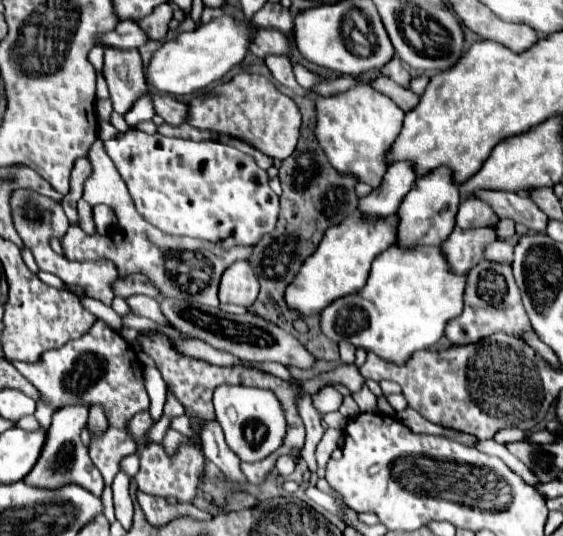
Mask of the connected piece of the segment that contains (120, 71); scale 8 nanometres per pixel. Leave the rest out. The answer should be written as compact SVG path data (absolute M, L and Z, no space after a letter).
M106 46L104 52L104 78L110 88L110 100L114 112L126 114L134 102L148 94L148 84L142 72L140 52L134 50L114 50Z

